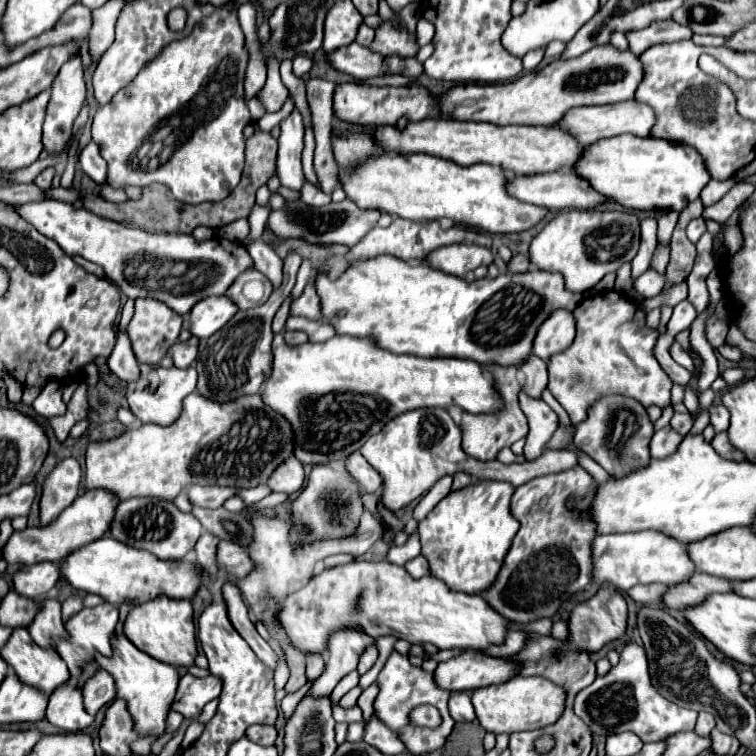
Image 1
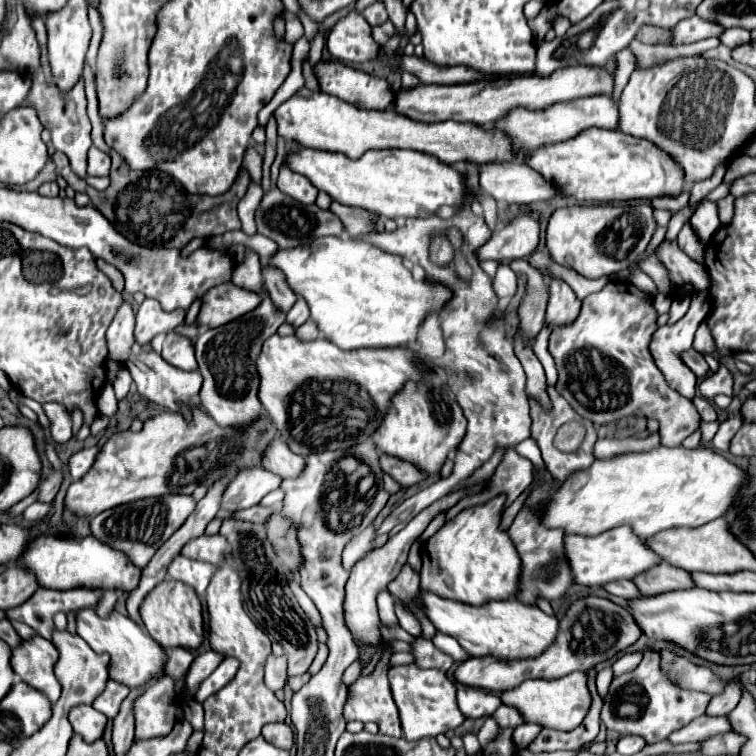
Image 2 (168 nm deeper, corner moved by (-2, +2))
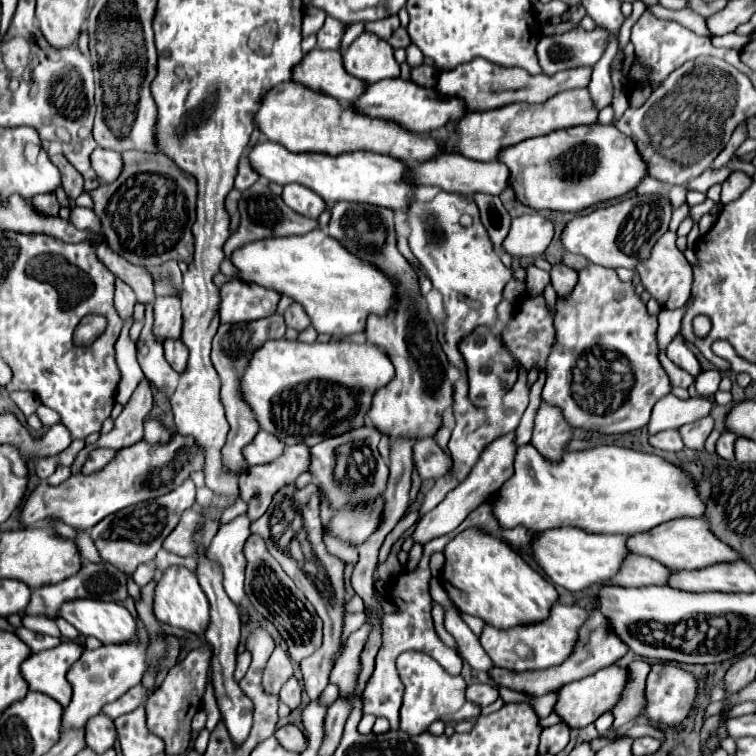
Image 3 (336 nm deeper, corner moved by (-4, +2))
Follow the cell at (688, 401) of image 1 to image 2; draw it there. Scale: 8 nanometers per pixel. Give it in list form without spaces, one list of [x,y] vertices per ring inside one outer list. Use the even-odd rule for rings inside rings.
[[[532,438],[522,440],[514,450],[522,458],[528,458],[540,476],[538,484],[528,492],[524,508],[538,510],[546,528],[562,528],[566,534],[594,536],[614,526],[630,526],[634,534],[648,540],[668,528],[702,526],[720,518],[746,482],[746,474],[738,466],[704,446],[696,450],[660,446],[648,452],[596,460],[590,468],[572,472],[560,486],[552,474],[548,474]]]

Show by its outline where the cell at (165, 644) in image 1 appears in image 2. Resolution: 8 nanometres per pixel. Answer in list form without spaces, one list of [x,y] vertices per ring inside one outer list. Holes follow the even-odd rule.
[[[164,580],[160,582],[142,602],[140,606],[142,622],[148,634],[162,644],[166,650],[176,646],[182,648],[198,648],[204,638],[204,616],[202,616],[202,602],[192,586],[180,580]]]

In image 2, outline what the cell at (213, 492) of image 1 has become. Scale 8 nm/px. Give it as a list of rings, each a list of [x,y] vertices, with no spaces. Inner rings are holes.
[[[262,466],[240,470],[224,494],[222,508],[228,512],[236,512],[240,508],[252,508],[260,504],[260,500],[268,492],[276,490],[280,484],[282,478],[278,478],[278,474],[270,474]]]

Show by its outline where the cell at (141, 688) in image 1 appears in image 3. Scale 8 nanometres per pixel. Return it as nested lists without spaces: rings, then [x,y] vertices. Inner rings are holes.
[[[90,598],[66,602],[60,608],[60,616],[80,634],[94,636],[102,644],[138,642],[136,618],[116,602],[96,602]]]

